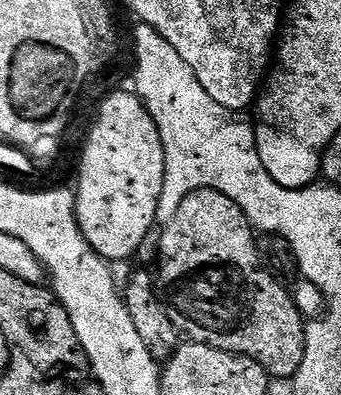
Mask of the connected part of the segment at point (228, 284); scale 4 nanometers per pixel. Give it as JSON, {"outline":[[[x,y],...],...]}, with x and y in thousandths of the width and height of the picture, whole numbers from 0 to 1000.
{"outline":[[[578,478],[554,489],[528,514],[516,544],[504,544],[499,559],[484,562],[475,603],[463,610],[463,681],[457,678],[457,722],[481,754],[487,780],[499,787],[499,805],[519,828],[525,846],[545,843],[560,866],[587,873],[619,873],[660,894],[695,894],[701,904],[724,904],[762,929],[774,929],[795,957],[839,954],[859,959],[868,939],[880,939],[880,919],[891,919],[891,868],[897,866],[900,815],[886,813],[886,792],[874,785],[868,765],[850,754],[850,742],[836,732],[830,714],[806,694],[795,691],[777,671],[768,668],[768,648],[757,641],[757,615],[751,608],[751,582],[733,559],[716,544],[716,534],[669,494],[657,494],[630,478]]]}

